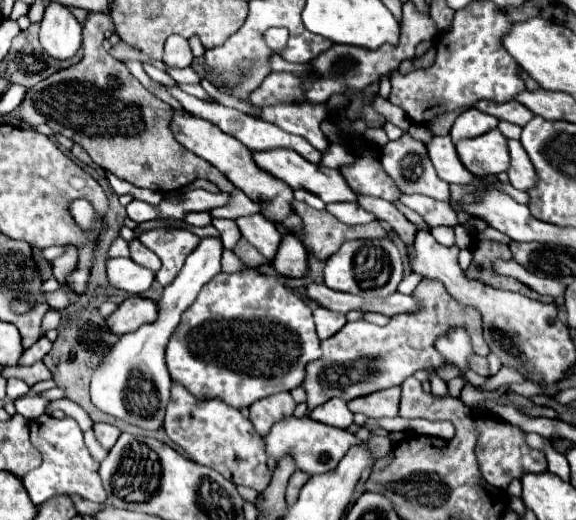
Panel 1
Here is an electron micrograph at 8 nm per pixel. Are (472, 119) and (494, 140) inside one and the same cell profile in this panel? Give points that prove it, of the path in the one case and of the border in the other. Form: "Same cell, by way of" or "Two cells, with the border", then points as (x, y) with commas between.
Two cells, with the border (455, 144), (458, 141), (479, 137), (480, 135), (484, 135), (484, 133), (488, 133), (488, 131), (497, 128)

